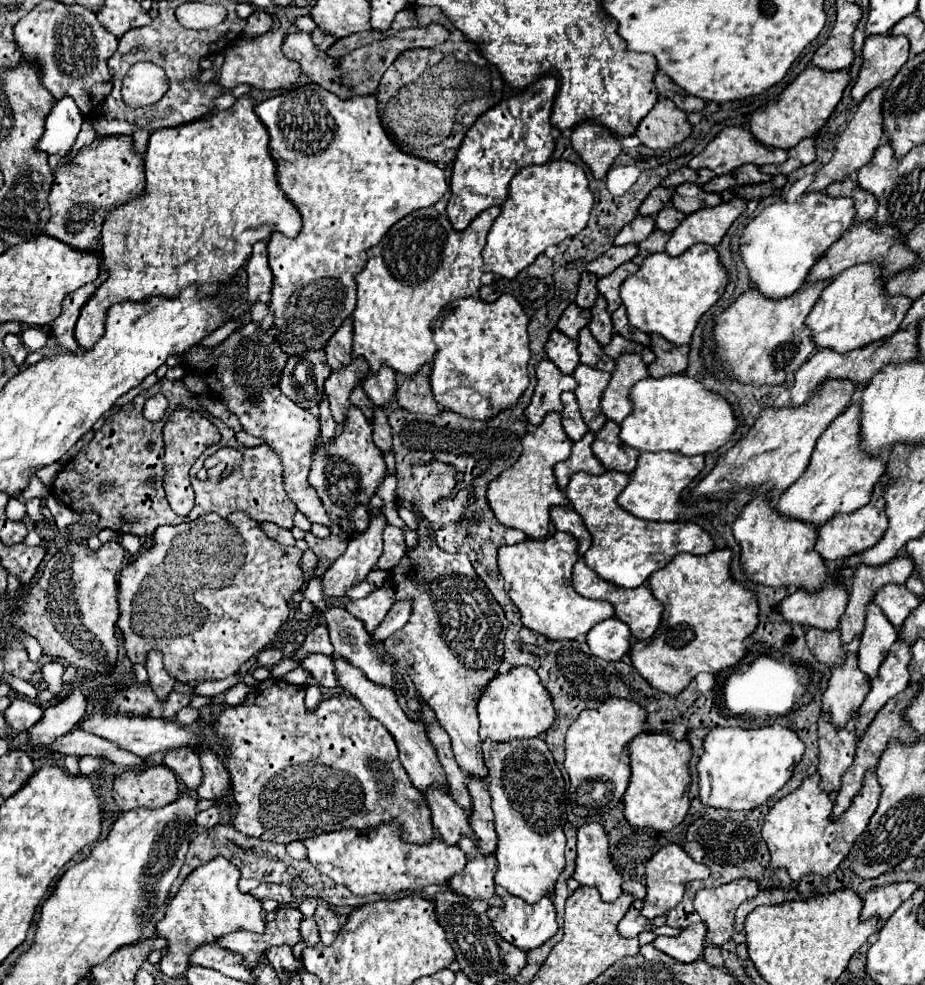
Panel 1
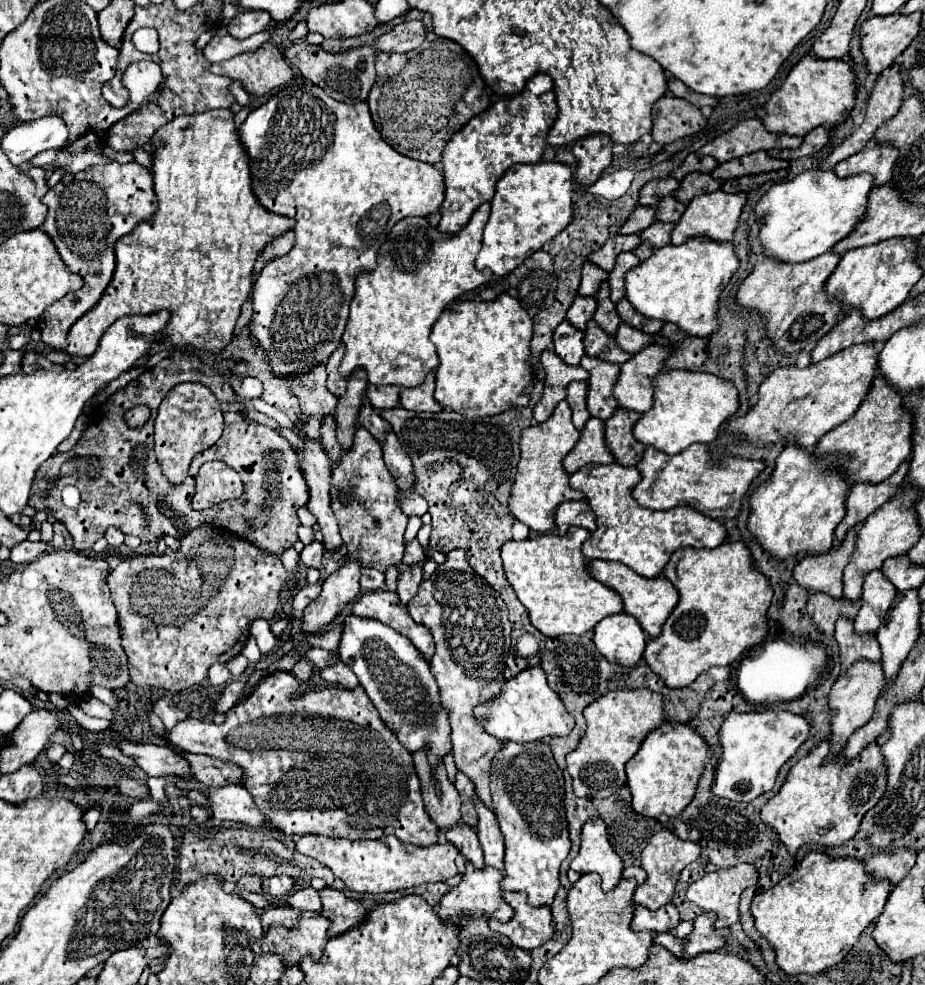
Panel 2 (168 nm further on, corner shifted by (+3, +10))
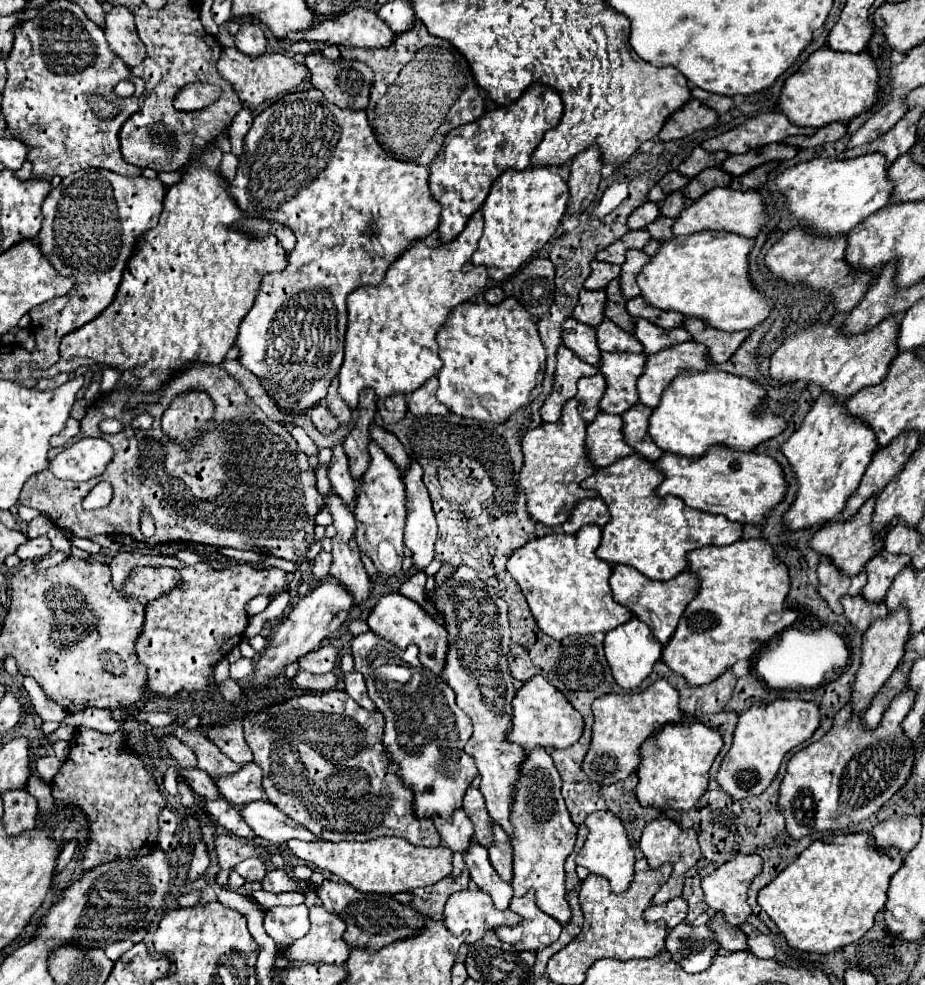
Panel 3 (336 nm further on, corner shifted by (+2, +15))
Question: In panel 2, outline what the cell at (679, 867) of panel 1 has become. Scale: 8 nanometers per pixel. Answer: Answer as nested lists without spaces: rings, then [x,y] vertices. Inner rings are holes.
[[[660,830],[656,832],[650,842],[646,844],[646,848],[642,850],[642,868],[646,870],[648,878],[644,884],[640,884],[636,888],[636,894],[634,894],[634,902],[636,904],[642,904],[646,906],[648,910],[658,910],[660,906],[668,904],[674,896],[674,886],[678,882],[678,876],[680,872],[690,864],[694,862],[696,858],[700,856],[700,846],[694,844],[694,842],[688,842],[688,840],[680,840],[678,836],[674,836],[670,830]]]

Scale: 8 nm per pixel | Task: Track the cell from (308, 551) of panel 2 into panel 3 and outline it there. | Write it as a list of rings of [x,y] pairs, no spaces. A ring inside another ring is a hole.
[[[321,551],[317,557],[315,557],[315,563],[313,563],[313,577],[317,581],[325,579],[329,575],[329,567],[331,567],[331,553],[325,553]]]

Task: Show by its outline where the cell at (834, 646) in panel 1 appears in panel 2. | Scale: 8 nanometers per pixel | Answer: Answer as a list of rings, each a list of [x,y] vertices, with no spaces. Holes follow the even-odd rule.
[[[812,594],[806,610],[808,610],[810,618],[814,620],[816,628],[822,634],[832,636],[836,620],[842,616],[850,618],[850,620],[856,618],[858,606],[860,606],[860,600],[858,602],[846,602],[846,598],[834,600],[834,598],[826,598],[826,594]]]

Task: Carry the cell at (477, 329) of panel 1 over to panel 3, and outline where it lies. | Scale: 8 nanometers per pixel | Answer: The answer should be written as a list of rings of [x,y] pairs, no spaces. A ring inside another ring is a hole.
[[[513,299],[501,305],[463,303],[453,309],[451,319],[437,335],[443,367],[437,375],[437,399],[467,419],[503,423],[519,407],[531,403],[531,393],[545,373],[545,347],[537,323]]]

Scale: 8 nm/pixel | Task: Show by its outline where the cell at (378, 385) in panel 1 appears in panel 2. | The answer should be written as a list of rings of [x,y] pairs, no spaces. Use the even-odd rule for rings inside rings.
[[[370,384],[366,390],[366,396],[370,400],[372,406],[376,408],[392,408],[398,402],[398,394],[400,394],[400,386],[374,386]]]

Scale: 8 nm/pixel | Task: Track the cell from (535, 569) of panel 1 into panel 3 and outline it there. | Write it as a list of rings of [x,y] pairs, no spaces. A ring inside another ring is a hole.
[[[587,525],[575,535],[551,533],[531,539],[507,561],[507,571],[521,585],[537,627],[545,635],[563,639],[567,635],[607,633],[633,617],[627,607],[613,601],[609,587],[613,565],[595,555],[599,543],[601,529],[597,525]]]

